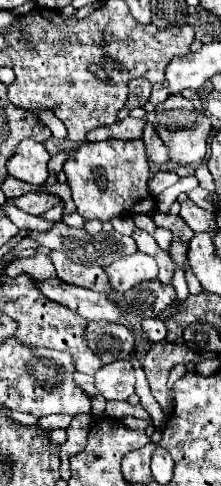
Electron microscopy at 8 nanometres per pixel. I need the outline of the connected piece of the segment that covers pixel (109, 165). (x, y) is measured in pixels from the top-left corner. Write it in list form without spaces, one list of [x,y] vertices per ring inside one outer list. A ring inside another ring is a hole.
[[[102,140],[102,142],[84,142],[72,148],[72,156],[64,162],[62,172],[68,178],[68,186],[72,190],[72,200],[78,212],[86,218],[112,220],[114,216],[130,216],[130,214],[148,214],[156,226],[170,228],[174,232],[170,256],[174,262],[184,268],[184,254],[188,250],[188,242],[194,232],[184,224],[180,216],[162,214],[156,210],[156,202],[148,192],[150,166],[148,158],[144,160],[144,142],[142,140]]]

